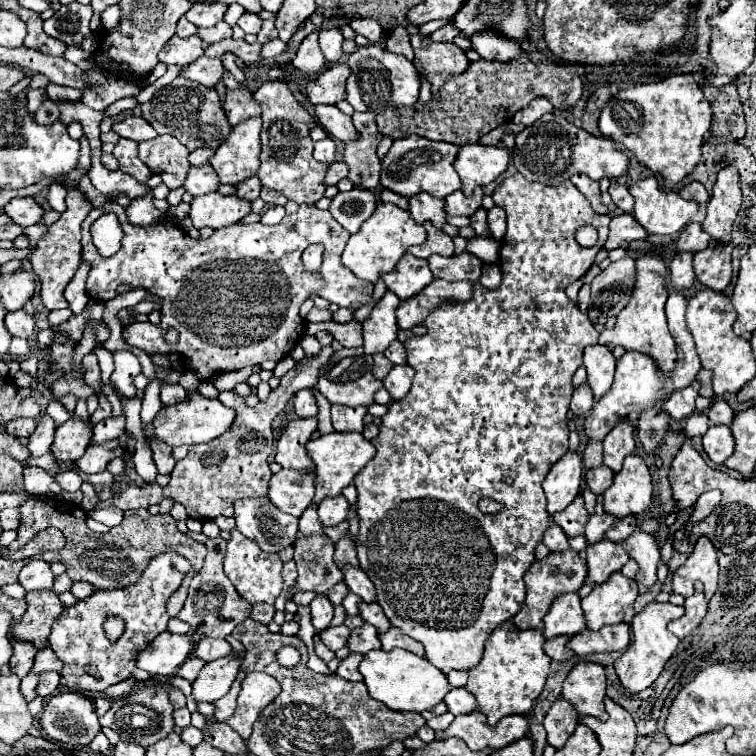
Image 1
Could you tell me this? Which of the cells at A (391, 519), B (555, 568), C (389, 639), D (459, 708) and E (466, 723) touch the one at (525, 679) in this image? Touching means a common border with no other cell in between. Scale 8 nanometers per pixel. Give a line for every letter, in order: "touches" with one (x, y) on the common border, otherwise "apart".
A: touches (486, 641)
B: touches (522, 629)
C: apart
D: touches (473, 695)
E: touches (500, 719)

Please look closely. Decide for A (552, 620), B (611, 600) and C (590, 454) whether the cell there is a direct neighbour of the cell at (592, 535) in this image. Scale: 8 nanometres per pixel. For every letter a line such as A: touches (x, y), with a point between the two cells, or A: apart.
A: apart
B: apart
C: apart

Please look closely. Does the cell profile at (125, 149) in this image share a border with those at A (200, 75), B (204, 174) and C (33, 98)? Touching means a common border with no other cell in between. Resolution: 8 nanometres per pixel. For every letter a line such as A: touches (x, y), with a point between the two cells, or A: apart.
A: apart
B: apart
C: apart

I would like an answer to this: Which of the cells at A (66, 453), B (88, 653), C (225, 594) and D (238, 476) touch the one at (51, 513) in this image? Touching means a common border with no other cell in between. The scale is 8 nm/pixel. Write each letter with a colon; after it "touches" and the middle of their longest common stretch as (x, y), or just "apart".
A: apart
B: touches (147, 566)
C: touches (204, 559)
D: touches (136, 508)

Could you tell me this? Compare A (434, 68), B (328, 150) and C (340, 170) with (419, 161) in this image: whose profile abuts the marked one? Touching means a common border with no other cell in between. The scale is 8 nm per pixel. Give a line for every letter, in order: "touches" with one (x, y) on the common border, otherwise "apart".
A: apart
B: apart
C: apart

